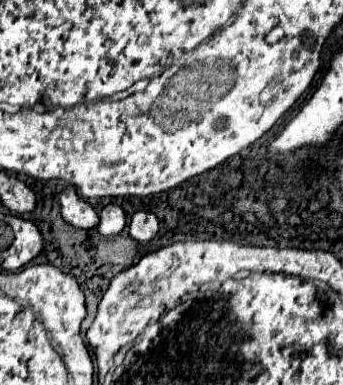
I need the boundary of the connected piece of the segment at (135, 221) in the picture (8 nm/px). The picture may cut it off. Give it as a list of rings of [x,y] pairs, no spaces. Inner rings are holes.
[[[137,211],[131,219],[131,225],[129,225],[129,235],[139,241],[139,243],[145,243],[145,241],[151,241],[157,231],[159,231],[159,219],[149,213],[149,211]]]

